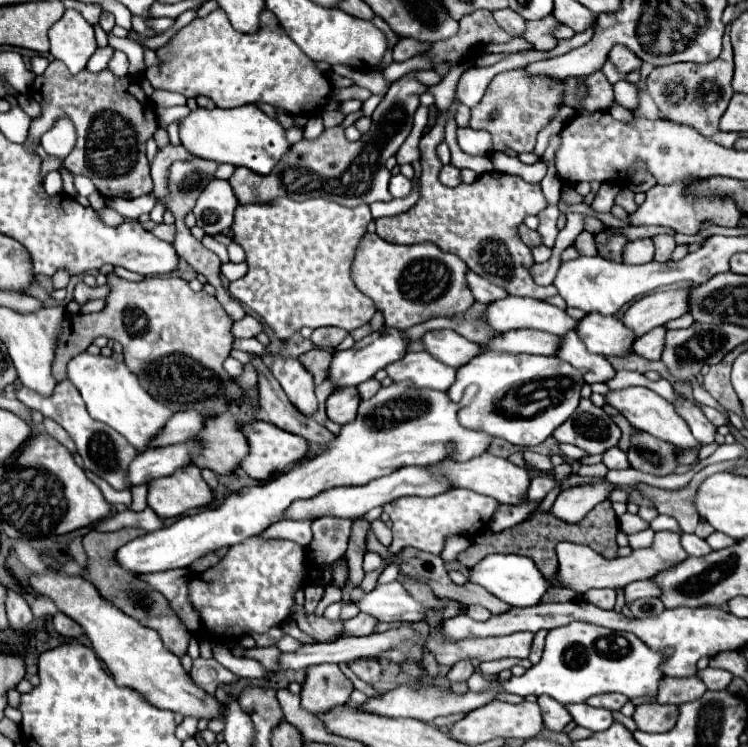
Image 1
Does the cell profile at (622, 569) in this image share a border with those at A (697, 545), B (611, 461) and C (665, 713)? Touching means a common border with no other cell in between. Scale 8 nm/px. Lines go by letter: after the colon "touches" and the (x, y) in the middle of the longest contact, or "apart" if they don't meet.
A: touches (682, 546)
B: apart
C: apart

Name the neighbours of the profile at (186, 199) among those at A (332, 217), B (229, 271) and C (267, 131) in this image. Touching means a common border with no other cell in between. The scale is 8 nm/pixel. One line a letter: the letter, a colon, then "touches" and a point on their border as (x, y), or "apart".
A: apart
B: apart
C: touches (206, 159)

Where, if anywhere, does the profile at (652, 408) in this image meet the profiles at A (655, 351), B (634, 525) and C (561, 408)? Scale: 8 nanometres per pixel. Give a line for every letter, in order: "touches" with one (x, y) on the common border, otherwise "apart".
A: apart
B: apart
C: apart

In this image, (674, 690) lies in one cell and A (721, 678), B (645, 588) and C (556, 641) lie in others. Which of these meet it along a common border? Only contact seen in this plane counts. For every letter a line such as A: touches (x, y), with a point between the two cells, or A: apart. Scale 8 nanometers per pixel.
A: touches (702, 681)
B: apart
C: touches (658, 686)

